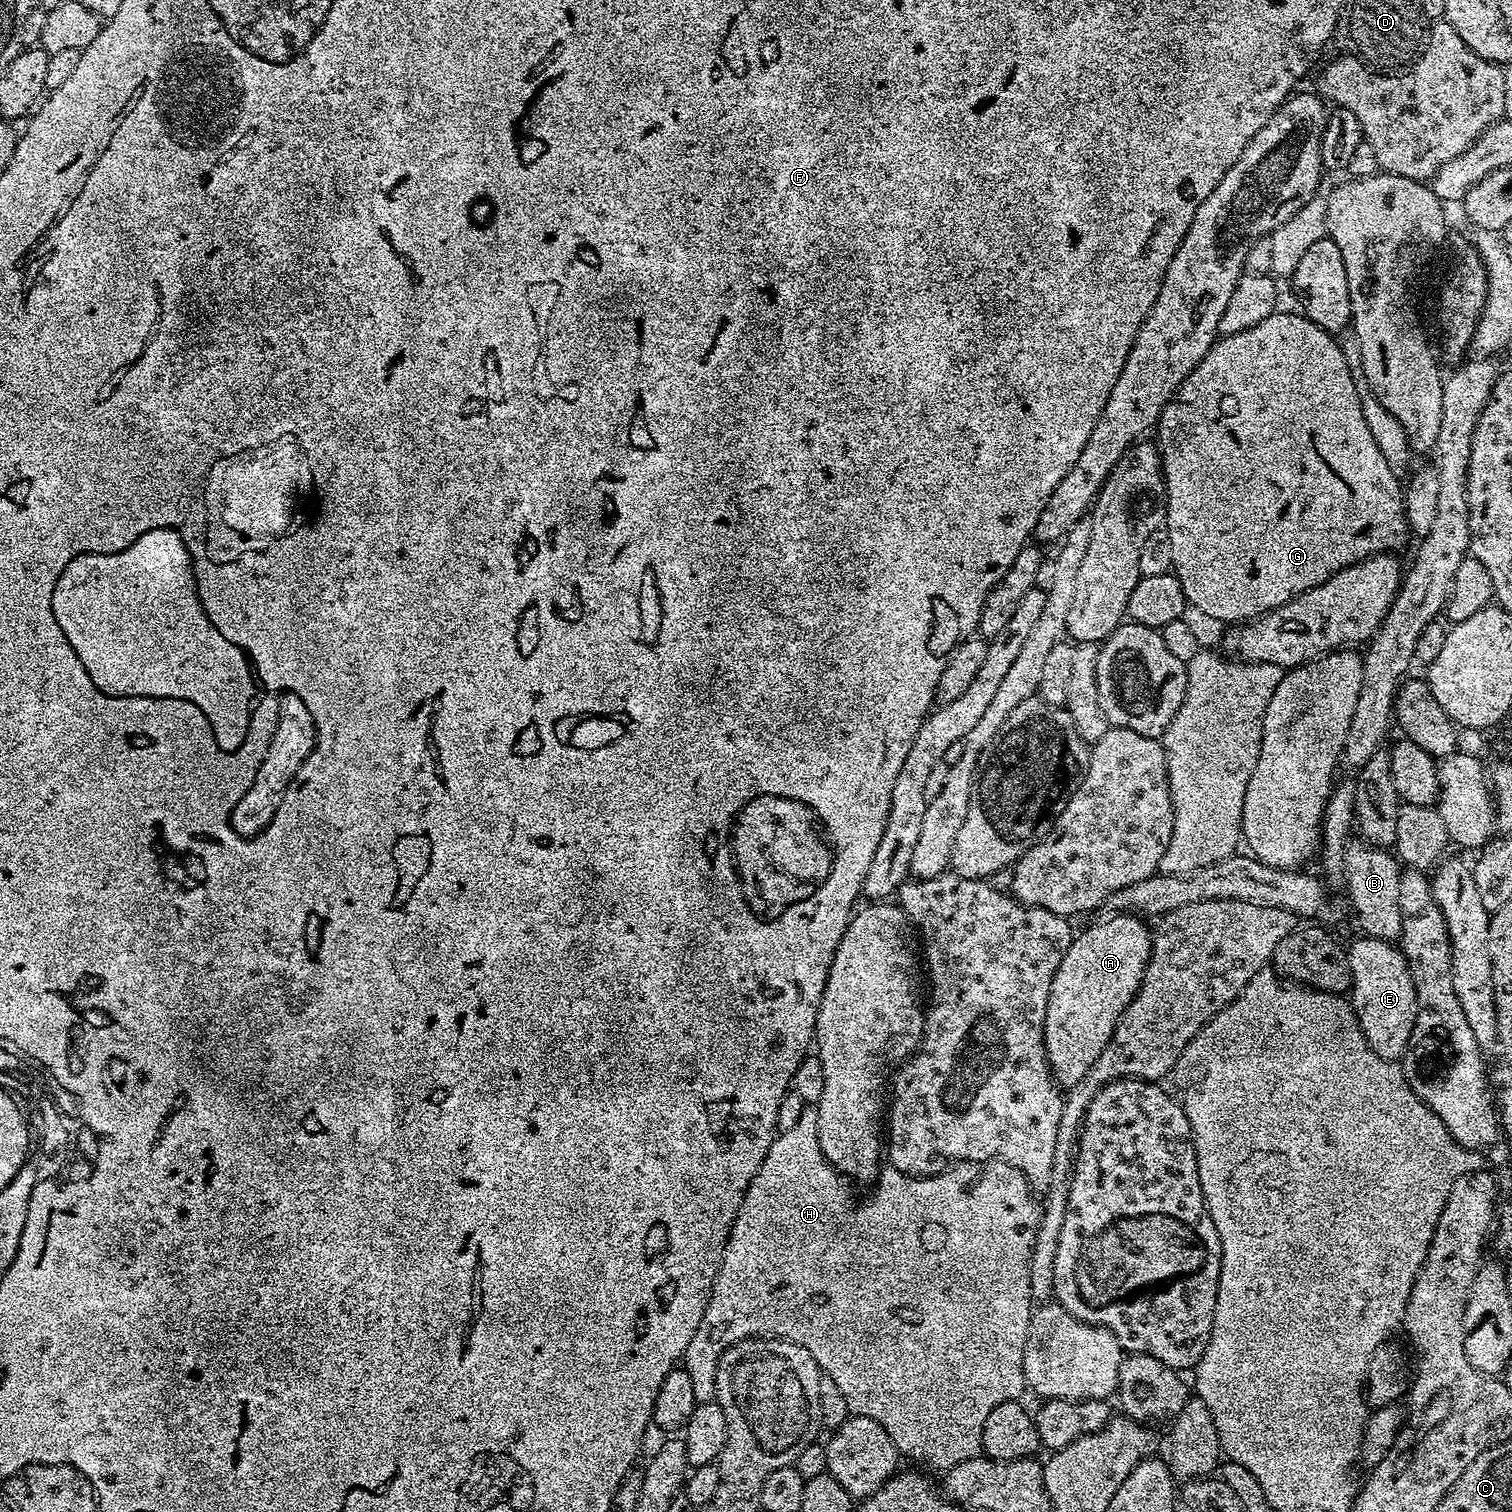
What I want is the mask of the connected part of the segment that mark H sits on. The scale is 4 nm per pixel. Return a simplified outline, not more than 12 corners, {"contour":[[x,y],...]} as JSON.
{"contour":[[772,1141],[684,1351],[795,1340],[947,1471],[1025,1391],[1038,1212],[1003,1162],[858,1202]]}

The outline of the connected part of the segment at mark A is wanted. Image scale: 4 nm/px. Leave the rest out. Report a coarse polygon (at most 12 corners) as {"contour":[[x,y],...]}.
{"contour":[[1112,916],[1067,941],[1044,1059],[1088,1079],[1140,989],[1152,932]]}

